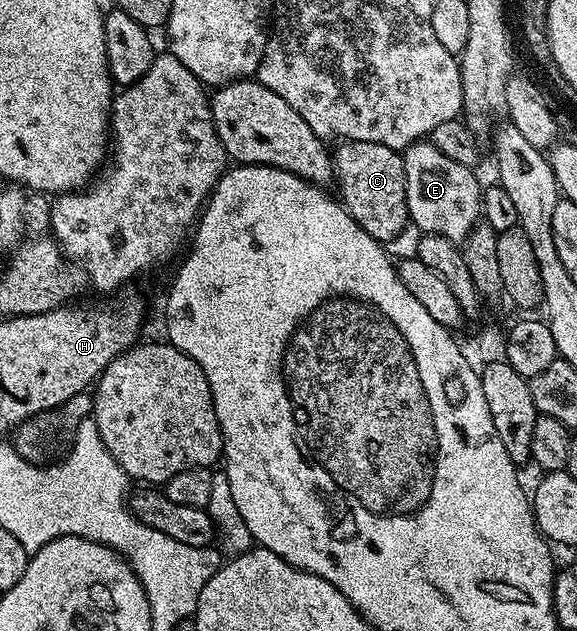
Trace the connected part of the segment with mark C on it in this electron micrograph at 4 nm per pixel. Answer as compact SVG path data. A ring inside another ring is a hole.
M342 141L338 146L341 147L332 151L331 159L335 186L341 189L340 201L347 213L355 220L355 224L359 224L359 228L363 228L363 232L367 232L367 236L371 236L379 243L390 244L389 242L395 241L404 232L405 226L410 225L402 155L396 150L374 142Z

